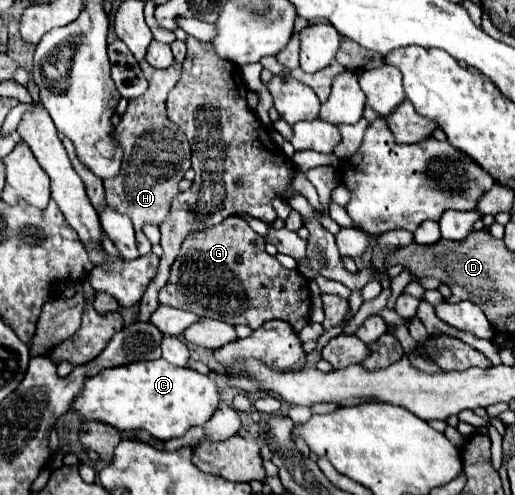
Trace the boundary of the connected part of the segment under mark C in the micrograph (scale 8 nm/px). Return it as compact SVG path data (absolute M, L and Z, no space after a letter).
M157 359L103 369L99 375L87 377L71 407L83 421L99 421L119 431L143 429L159 441L169 441L183 437L191 427L203 425L215 413L219 401L221 395L207 375Z

